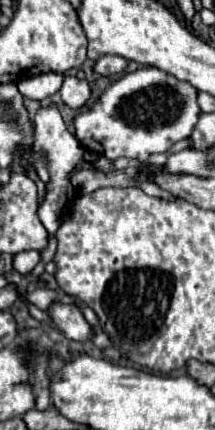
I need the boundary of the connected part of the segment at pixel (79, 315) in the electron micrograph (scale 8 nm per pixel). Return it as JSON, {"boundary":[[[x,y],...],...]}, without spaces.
{"boundary":[[[51,304],[49,312],[53,316],[55,326],[71,340],[87,342],[93,340],[93,328],[85,320],[83,312],[75,304]]]}

